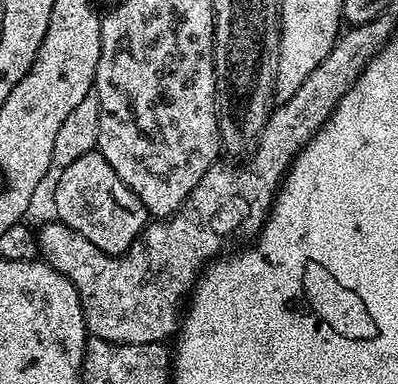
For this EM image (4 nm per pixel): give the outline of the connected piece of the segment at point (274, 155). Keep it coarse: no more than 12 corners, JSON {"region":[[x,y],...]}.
{"region":[[346,28],[269,114],[126,253],[50,219],[40,260],[116,345],[178,332],[205,266],[256,238],[297,152],[382,42]]}

